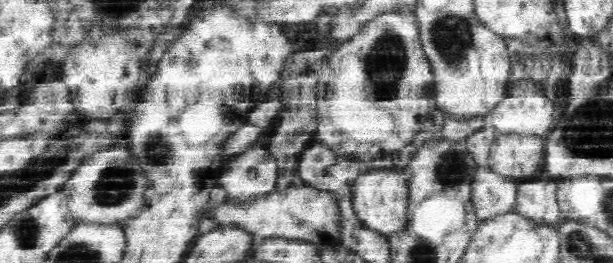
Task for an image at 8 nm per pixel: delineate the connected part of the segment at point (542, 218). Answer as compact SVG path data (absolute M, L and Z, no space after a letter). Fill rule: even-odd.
M546 176L520 181L514 210L538 223L557 226L564 218L558 202L558 184Z

